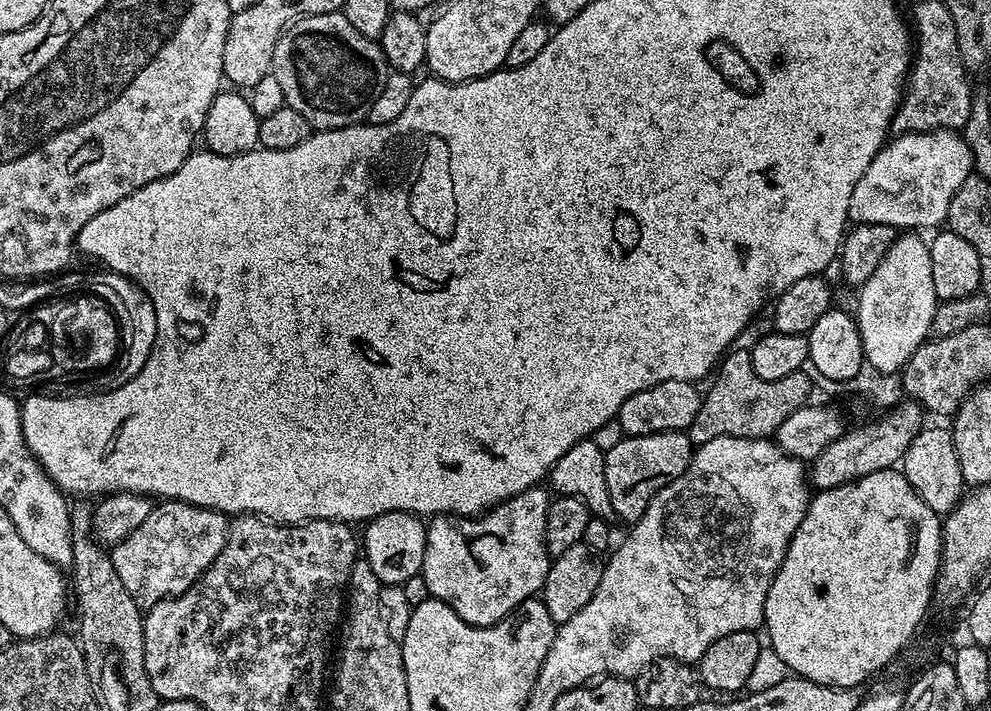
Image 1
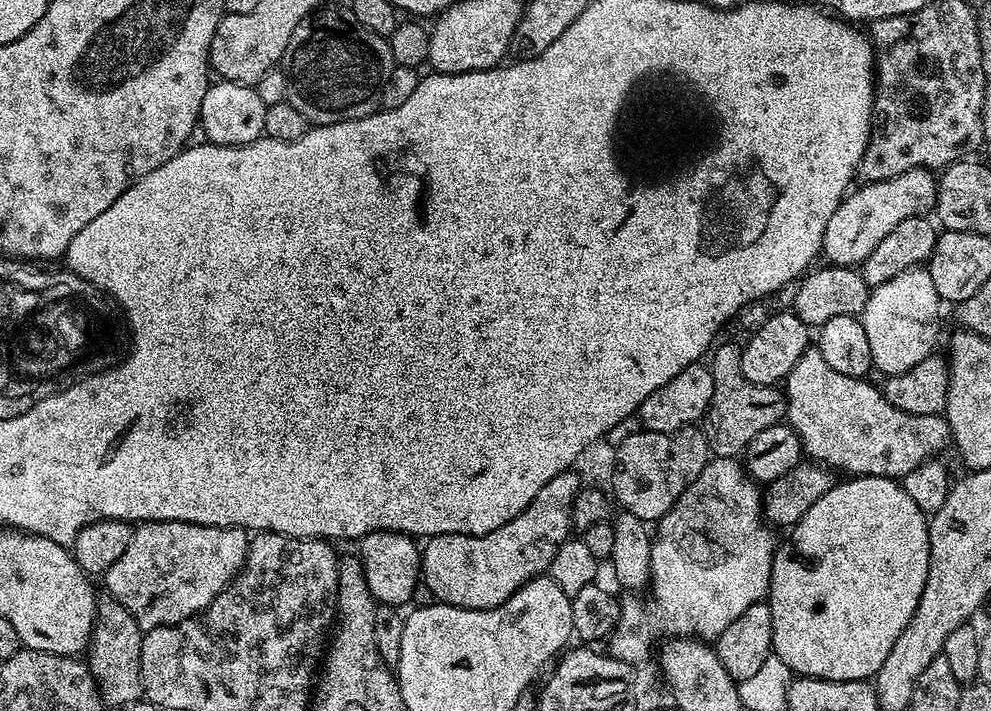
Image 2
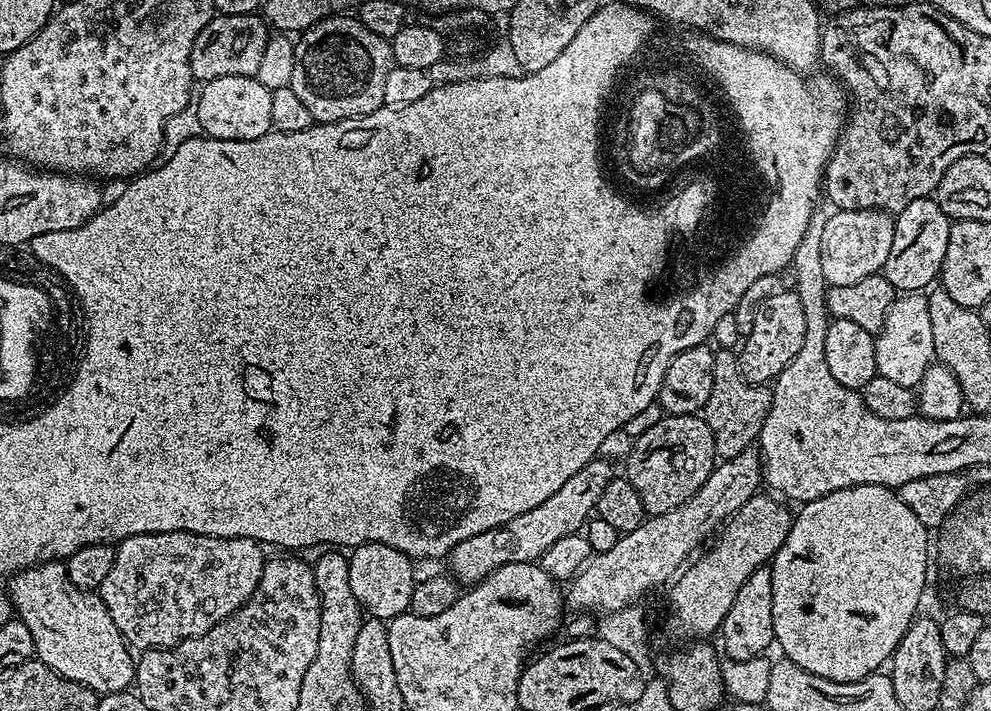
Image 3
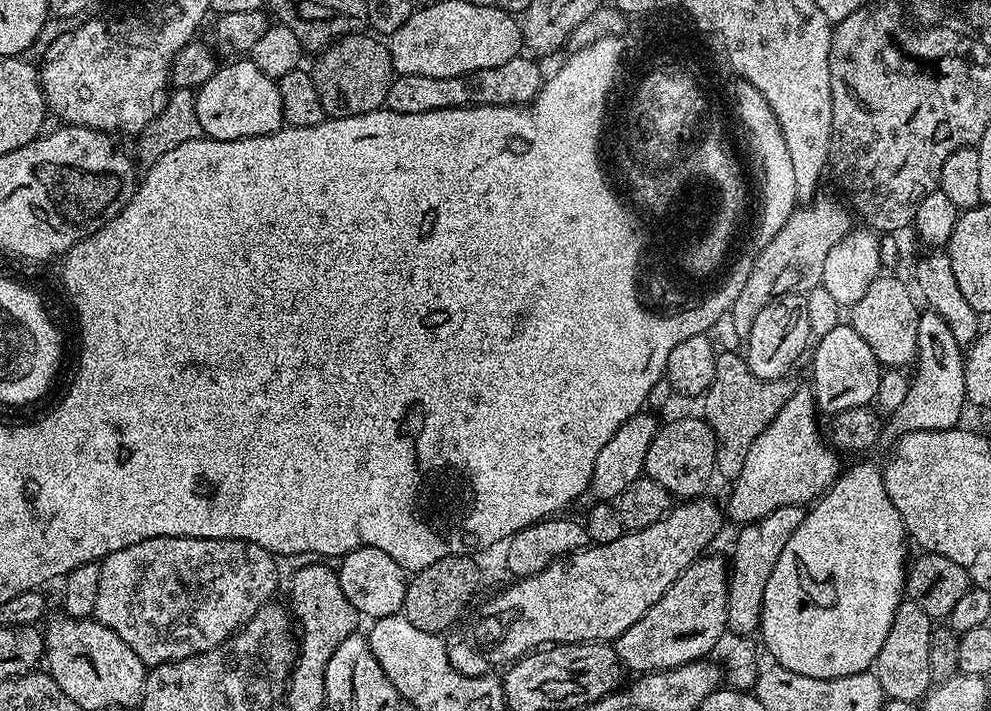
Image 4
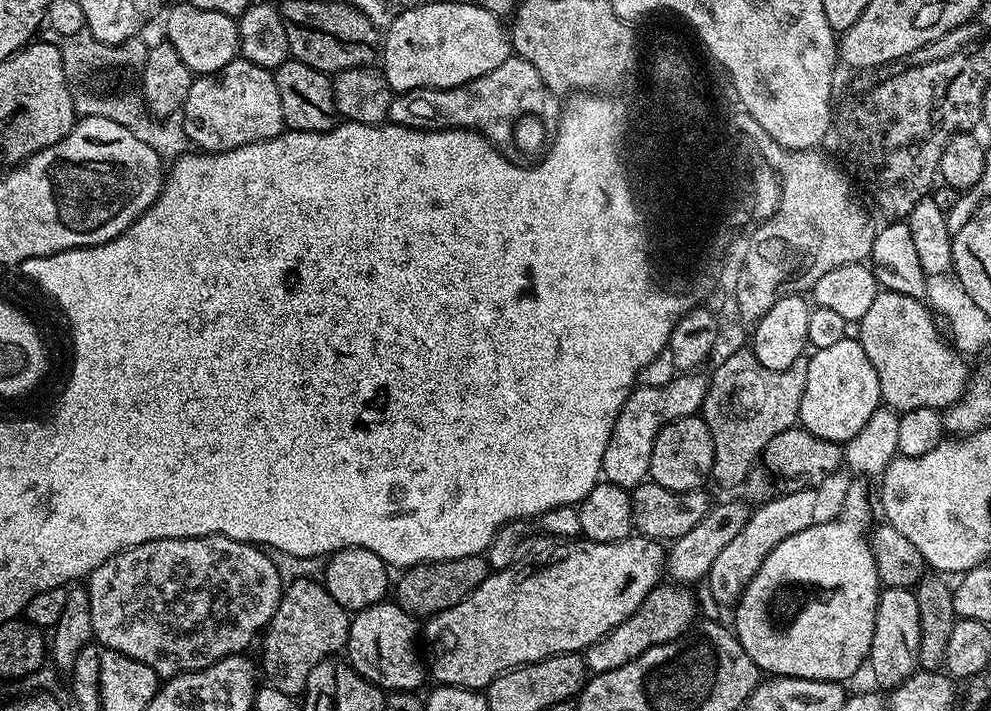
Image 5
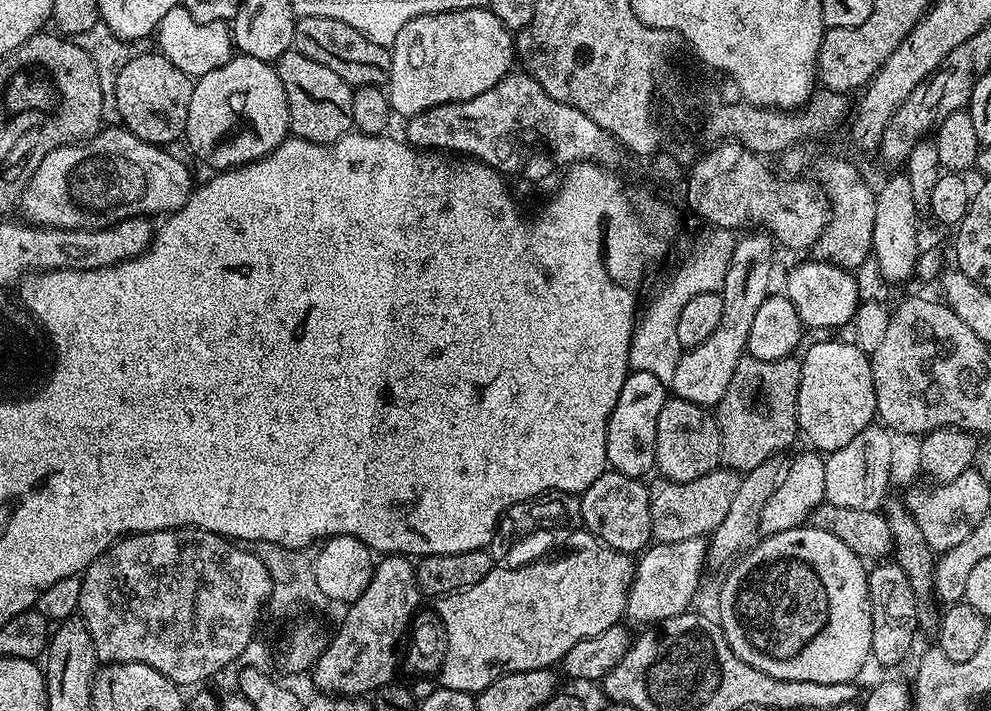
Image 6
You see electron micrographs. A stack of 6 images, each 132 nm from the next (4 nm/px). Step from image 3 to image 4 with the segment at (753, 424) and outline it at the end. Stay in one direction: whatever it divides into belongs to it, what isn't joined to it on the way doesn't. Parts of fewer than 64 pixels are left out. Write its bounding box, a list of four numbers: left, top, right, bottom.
[702,351,794,482]

